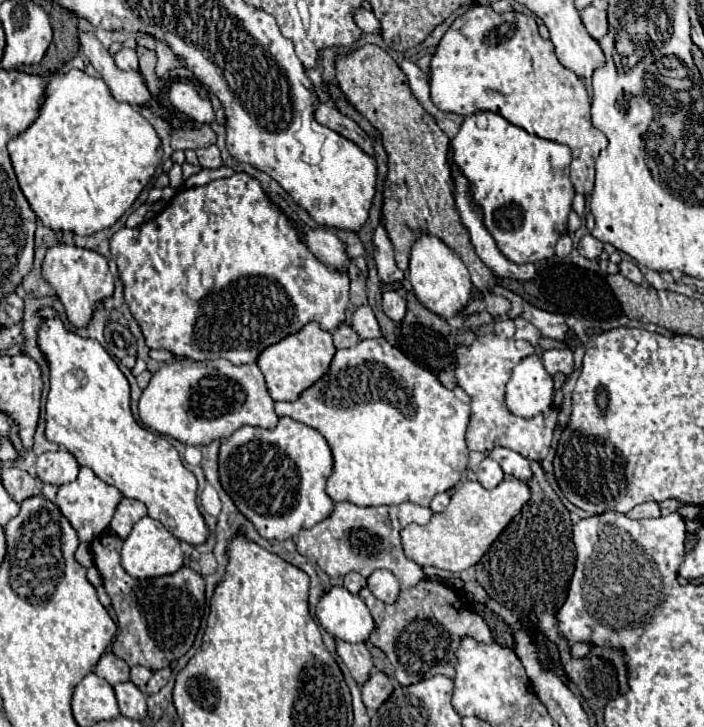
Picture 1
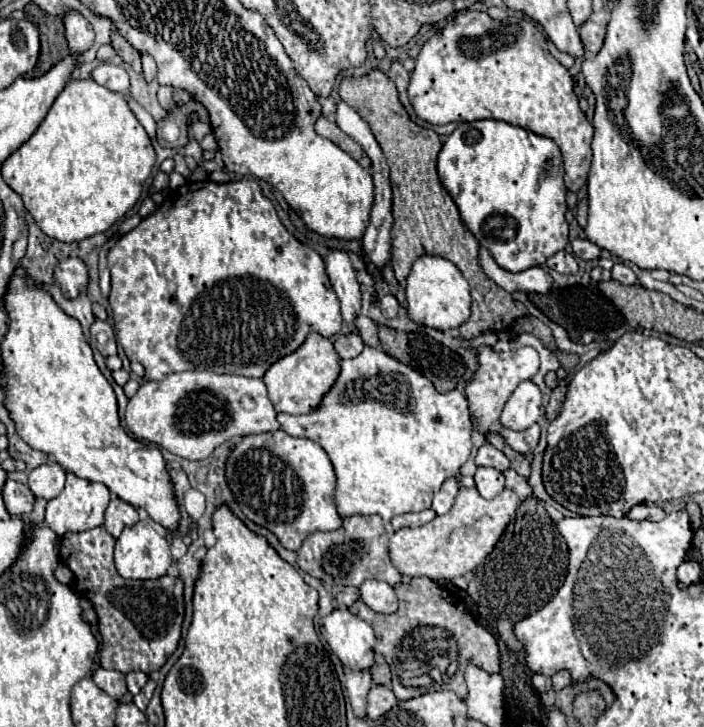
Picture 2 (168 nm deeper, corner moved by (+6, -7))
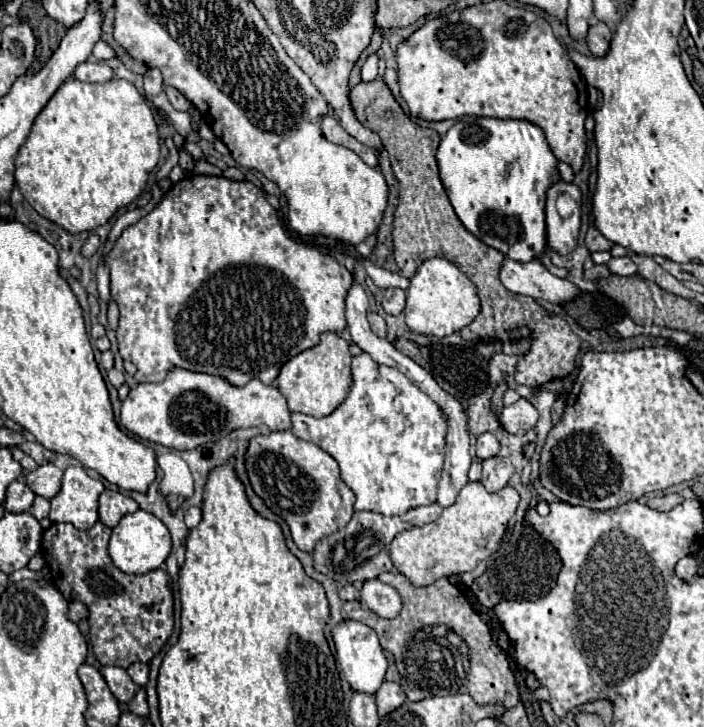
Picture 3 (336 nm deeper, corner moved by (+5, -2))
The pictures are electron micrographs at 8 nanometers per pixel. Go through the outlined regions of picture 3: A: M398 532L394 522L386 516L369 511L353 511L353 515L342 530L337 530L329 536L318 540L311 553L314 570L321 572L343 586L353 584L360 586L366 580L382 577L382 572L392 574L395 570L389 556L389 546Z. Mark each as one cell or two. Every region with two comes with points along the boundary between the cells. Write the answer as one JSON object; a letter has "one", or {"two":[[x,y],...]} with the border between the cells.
{"A":"one"}

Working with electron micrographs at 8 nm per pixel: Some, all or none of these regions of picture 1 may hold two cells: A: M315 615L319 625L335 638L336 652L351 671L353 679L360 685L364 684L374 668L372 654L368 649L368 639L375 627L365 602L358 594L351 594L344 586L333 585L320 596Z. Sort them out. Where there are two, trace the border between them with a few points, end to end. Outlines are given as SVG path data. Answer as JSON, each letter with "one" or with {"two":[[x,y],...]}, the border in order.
{"A":{"two":[[335,639],[344,639],[352,642],[362,641],[367,644]]}}

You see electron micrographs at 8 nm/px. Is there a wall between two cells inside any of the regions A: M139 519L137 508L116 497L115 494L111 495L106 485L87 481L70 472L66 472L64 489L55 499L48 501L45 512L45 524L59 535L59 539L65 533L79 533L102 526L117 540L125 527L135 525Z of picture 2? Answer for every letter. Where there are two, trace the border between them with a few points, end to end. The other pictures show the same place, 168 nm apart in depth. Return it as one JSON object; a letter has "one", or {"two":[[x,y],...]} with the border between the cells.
{"A":{"two":[[111,495],[108,505],[104,510],[102,525]]}}

